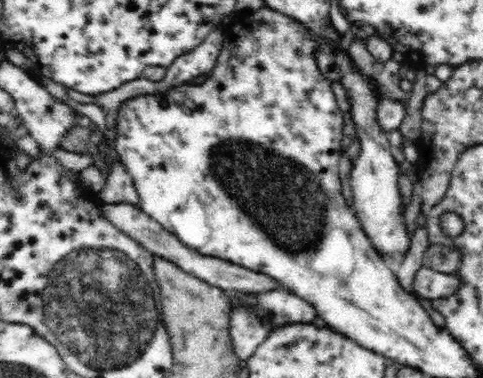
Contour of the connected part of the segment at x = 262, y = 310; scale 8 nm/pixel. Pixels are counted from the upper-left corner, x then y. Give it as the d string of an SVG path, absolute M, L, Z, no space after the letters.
M273 289L270 291L255 293L256 305L245 307L238 305L232 309L229 316L229 334L231 344L237 358L242 361L250 359L258 346L266 341L270 331L278 325L288 325L288 323L311 323L316 314L316 309L312 303L294 295L287 289Z

